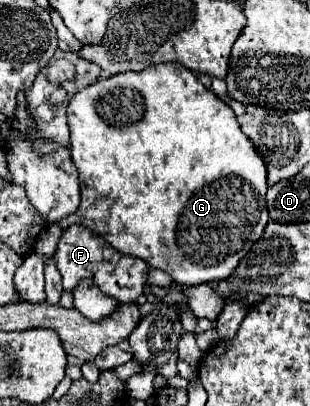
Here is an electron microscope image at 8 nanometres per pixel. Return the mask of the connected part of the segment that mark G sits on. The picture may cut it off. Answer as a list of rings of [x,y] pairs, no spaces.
[[[169,62],[161,66],[157,64],[157,66],[147,66],[141,72],[123,72],[111,78],[101,78],[99,82],[87,86],[85,90],[77,92],[71,98],[67,106],[67,118],[69,118],[69,130],[71,130],[71,158],[75,168],[79,170],[79,182],[81,182],[81,204],[75,214],[57,222],[63,230],[67,226],[81,224],[89,228],[91,232],[103,236],[115,250],[123,254],[131,254],[135,258],[143,258],[151,268],[159,268],[167,272],[173,278],[173,282],[179,282],[181,286],[217,282],[221,278],[231,276],[231,272],[239,264],[239,258],[243,258],[263,234],[269,222],[267,200],[265,200],[265,194],[269,188],[267,166],[263,158],[259,158],[255,144],[241,132],[233,110],[221,98],[217,98],[209,88],[205,88],[197,80],[197,76],[191,70],[187,70],[183,64],[179,62]]]

